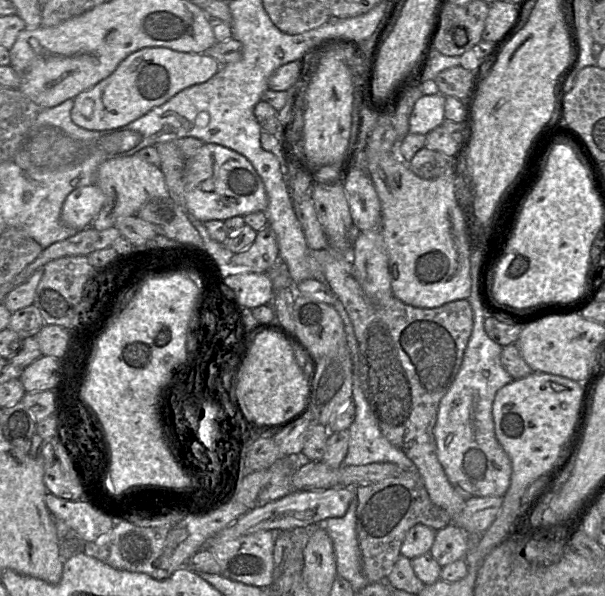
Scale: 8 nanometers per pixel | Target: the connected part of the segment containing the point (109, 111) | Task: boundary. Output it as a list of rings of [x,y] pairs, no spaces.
[[[144,47],[127,56],[107,78],[74,98],[71,119],[79,127],[103,131],[125,126],[183,89],[209,80],[221,68],[207,53],[178,52],[166,47]]]

